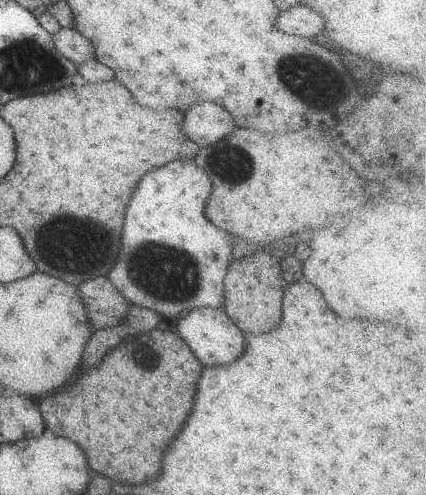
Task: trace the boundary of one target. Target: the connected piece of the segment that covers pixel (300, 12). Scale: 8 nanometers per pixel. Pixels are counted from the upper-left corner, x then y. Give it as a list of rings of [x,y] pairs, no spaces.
[[[305,5],[293,6],[291,10],[279,14],[279,18],[275,20],[275,26],[281,32],[305,39],[315,34],[319,35],[319,32],[323,30],[323,18],[311,8],[305,8]]]

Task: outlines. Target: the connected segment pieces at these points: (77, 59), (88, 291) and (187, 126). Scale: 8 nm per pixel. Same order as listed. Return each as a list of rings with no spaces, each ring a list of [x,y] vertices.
[[[63,26],[52,34],[52,39],[57,52],[76,66],[96,58],[93,45],[74,28]]]
[[[107,277],[86,279],[77,286],[93,330],[121,325],[128,318],[131,303]]]
[[[195,104],[185,116],[181,128],[197,146],[213,145],[221,141],[237,127],[234,118],[216,104]]]

